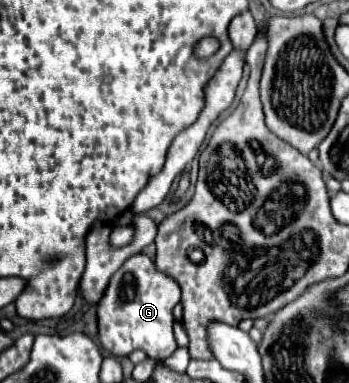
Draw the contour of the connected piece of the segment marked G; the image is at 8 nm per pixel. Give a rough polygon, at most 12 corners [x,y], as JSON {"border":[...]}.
{"border":[[146,254],[130,256],[96,308],[114,356],[178,348],[178,284]]}

